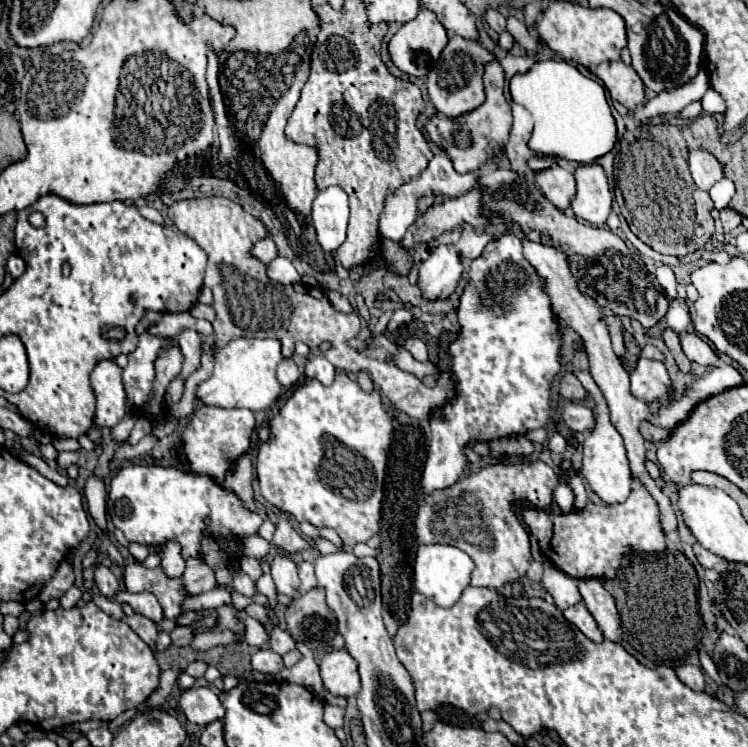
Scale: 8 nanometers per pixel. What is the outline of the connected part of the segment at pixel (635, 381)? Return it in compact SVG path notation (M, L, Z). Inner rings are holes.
M639 359L637 369L631 373L631 393L643 403L653 403L667 395L671 377L661 361Z

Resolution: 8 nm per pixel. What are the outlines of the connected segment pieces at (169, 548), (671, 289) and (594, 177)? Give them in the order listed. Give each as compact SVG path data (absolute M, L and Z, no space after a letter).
M169 541L165 549L161 549L161 569L167 577L181 577L185 571L185 561L179 551L181 545L177 541Z
M661 265L661 267L657 267L655 275L657 275L659 285L661 285L663 291L667 293L667 297L669 297L669 299L677 299L677 281L675 281L675 275L673 275L671 267Z
M599 163L581 165L575 171L577 195L571 201L571 209L577 217L591 225L603 225L611 213L611 191L605 171Z

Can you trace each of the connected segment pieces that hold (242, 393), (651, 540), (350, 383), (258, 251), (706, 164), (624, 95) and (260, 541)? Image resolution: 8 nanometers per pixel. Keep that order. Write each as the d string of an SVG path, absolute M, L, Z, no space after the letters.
M233 339L223 349L215 351L215 371L199 385L197 397L205 405L217 407L245 407L251 411L263 411L281 393L275 369L283 361L281 343L277 339Z
M635 485L629 499L619 505L597 505L589 501L585 509L551 513L521 503L519 513L529 533L537 539L543 555L559 571L575 579L615 579L619 571L633 561L635 555L655 555L659 551L665 551L667 547L667 537L661 529L661 513L657 501L649 495L649 491L645 491L645 485Z
M339 373L331 385L313 379L299 387L271 419L271 433L275 435L275 441L261 445L257 453L261 495L271 505L287 511L299 523L309 521L319 529L335 529L349 547L365 543L379 533L387 451L393 437L393 423L383 409L379 389L365 393L357 381L347 377L347 373Z
M265 237L265 239L261 239L259 243L255 243L253 255L255 255L259 261L263 261L265 265L269 265L269 263L277 257L277 245L273 243L271 237Z
M695 149L689 153L689 167L693 181L703 191L709 191L717 181L725 177L723 163L719 163L717 157L703 149Z
M623 61L601 63L595 71L595 77L603 81L611 99L619 101L629 111L635 111L639 105L645 103L645 91L639 75L633 71L633 67L625 65Z
M255 535L245 537L241 541L244 548L244 555L248 557L253 557L260 560L269 553L269 542L259 536Z

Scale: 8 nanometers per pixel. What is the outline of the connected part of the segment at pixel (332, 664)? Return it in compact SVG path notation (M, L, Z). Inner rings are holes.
M331 651L321 661L321 679L327 691L339 697L351 697L361 691L357 661L345 651Z

